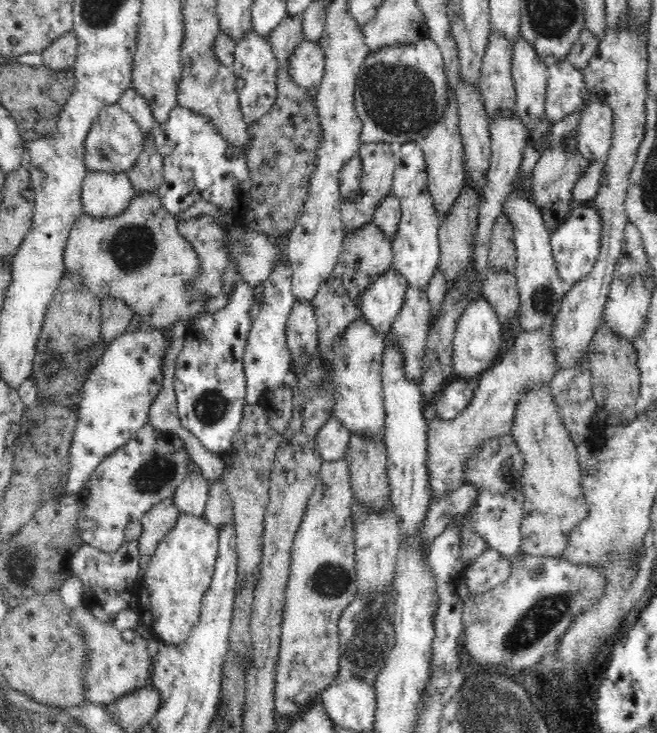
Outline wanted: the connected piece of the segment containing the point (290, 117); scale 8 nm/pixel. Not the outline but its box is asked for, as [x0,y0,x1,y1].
[245,16,322,238]

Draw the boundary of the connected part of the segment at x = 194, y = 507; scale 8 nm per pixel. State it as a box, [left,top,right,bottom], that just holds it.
[172,463,209,517]

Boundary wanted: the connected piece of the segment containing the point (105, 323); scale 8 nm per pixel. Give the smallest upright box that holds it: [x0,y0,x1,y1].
[101,297,133,343]

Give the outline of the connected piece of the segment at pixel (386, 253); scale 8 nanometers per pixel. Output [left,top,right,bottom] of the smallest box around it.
[333,220,393,306]

